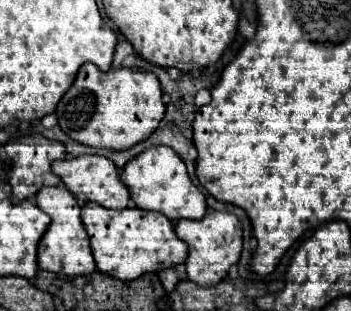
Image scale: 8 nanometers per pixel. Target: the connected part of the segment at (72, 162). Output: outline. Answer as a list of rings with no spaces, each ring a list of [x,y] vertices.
[[[85,154],[85,156],[77,156],[77,158],[69,158],[69,160],[67,158],[57,160],[51,164],[51,170],[63,180],[67,190],[71,190],[73,196],[81,202],[97,202],[105,208],[115,208],[115,210],[129,206],[129,190],[121,182],[117,166],[113,166],[113,162],[109,162],[109,158],[105,158],[105,156]]]

